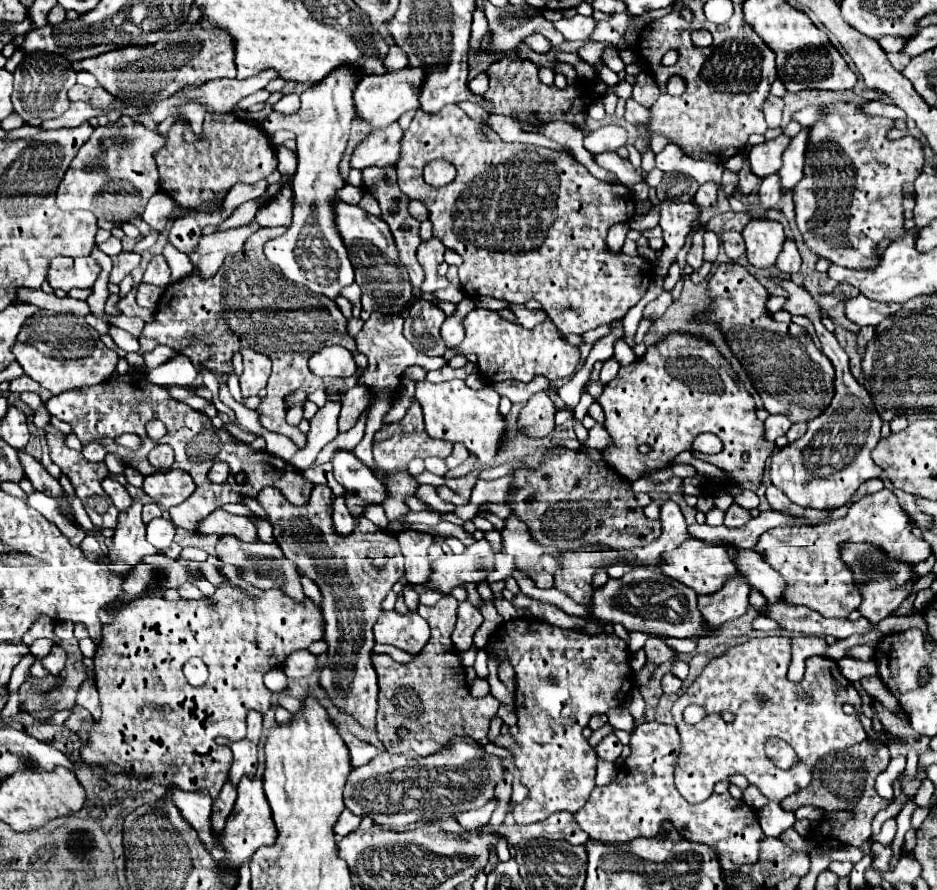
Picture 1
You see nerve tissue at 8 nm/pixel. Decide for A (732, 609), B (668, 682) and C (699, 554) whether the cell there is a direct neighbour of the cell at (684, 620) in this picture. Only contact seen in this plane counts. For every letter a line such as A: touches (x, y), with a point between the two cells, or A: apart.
A: touches (703, 615)
B: apart
C: touches (678, 581)

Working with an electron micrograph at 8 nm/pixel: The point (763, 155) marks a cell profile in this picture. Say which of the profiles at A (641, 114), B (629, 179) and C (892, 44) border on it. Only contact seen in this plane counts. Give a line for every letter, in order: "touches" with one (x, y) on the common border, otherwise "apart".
A: apart
B: apart
C: apart

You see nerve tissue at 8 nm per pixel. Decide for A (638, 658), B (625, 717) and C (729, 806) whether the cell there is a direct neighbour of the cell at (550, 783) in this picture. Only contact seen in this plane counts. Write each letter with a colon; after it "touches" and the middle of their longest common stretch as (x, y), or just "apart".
A: touches (629, 664)
B: touches (614, 707)
C: touches (586, 801)

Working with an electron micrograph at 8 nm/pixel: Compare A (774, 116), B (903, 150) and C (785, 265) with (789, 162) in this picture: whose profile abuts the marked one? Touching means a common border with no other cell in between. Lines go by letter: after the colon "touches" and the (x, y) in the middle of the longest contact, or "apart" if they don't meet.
A: apart
B: touches (804, 160)
C: apart

